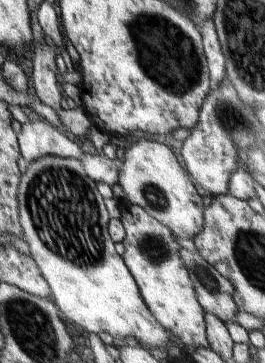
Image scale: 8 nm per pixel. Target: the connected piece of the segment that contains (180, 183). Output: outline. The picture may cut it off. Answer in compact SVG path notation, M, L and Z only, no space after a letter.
M154 138L130 140L130 147L125 151L121 161L118 184L125 191L127 201L143 207L144 211L147 211L154 219L168 227L176 237L194 239L202 231L205 224L205 206L202 202L203 191L198 188L193 178L182 168L176 154L166 144L156 142Z

